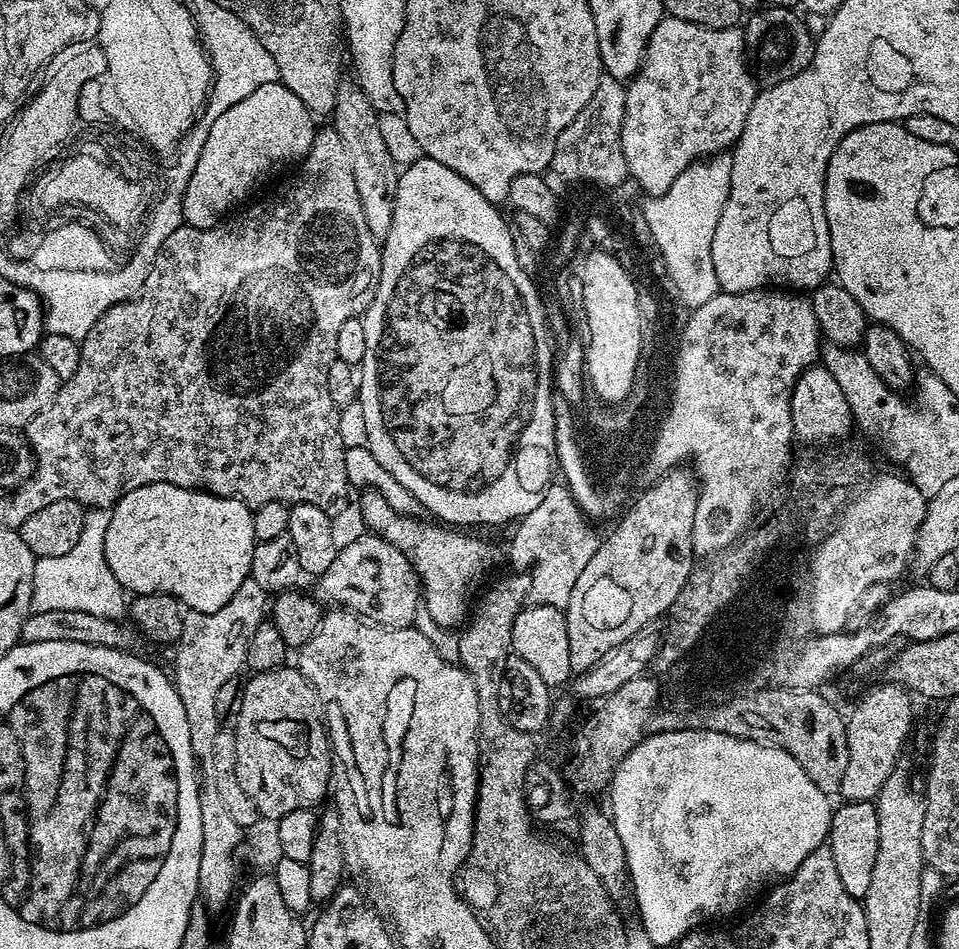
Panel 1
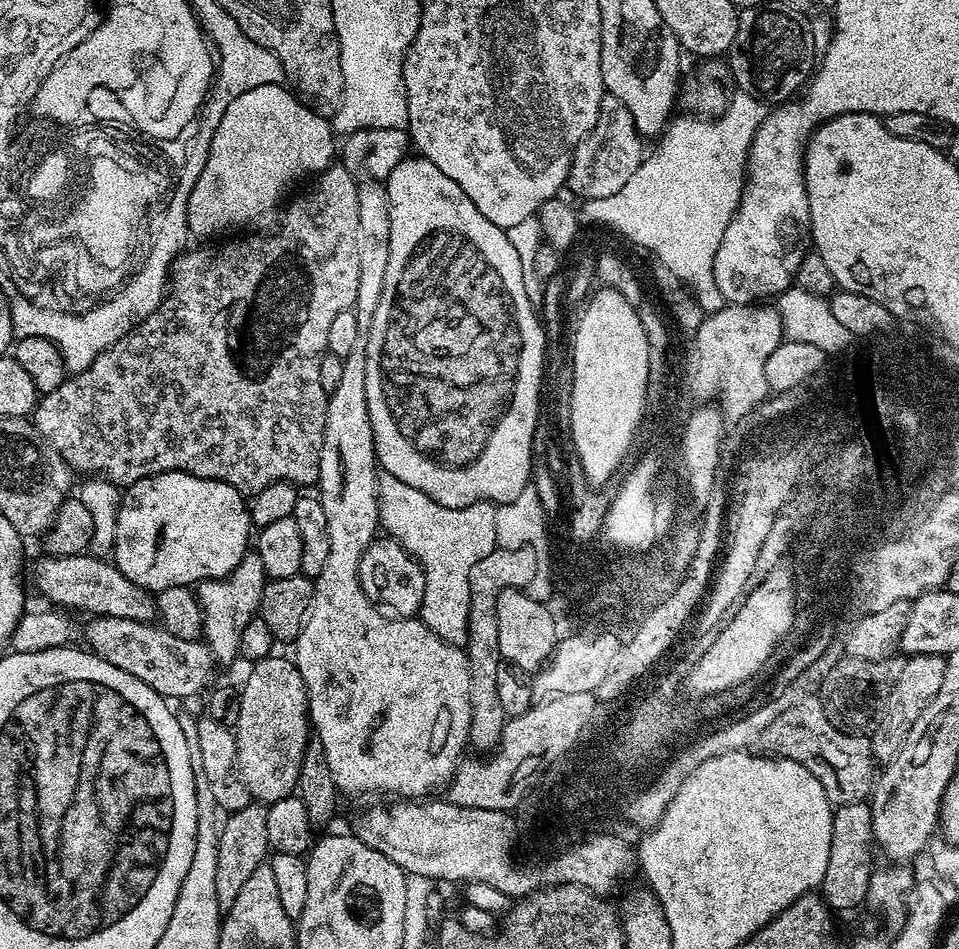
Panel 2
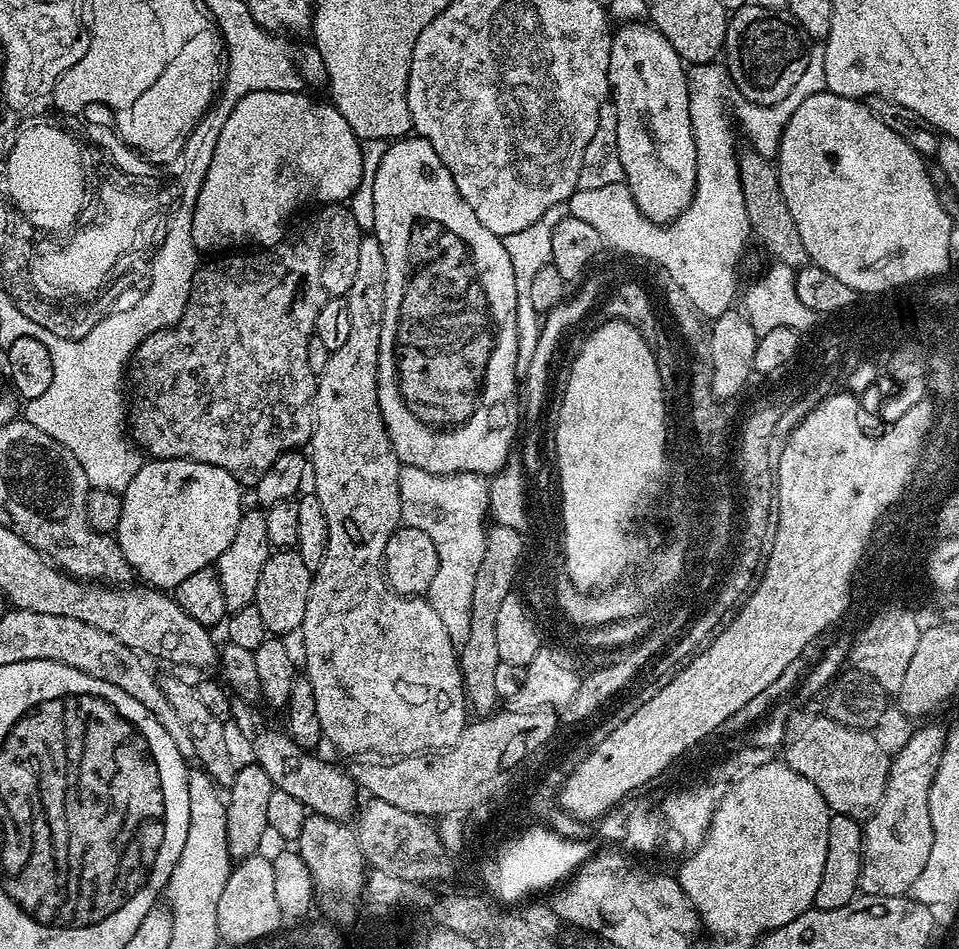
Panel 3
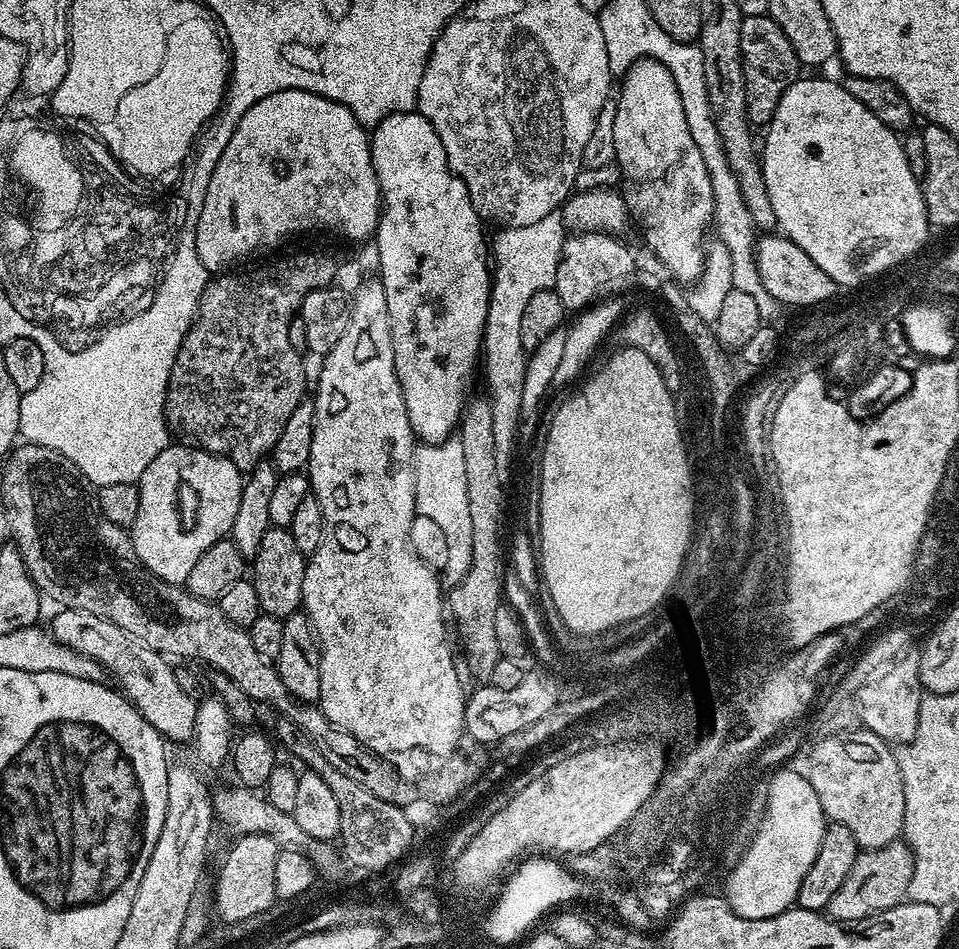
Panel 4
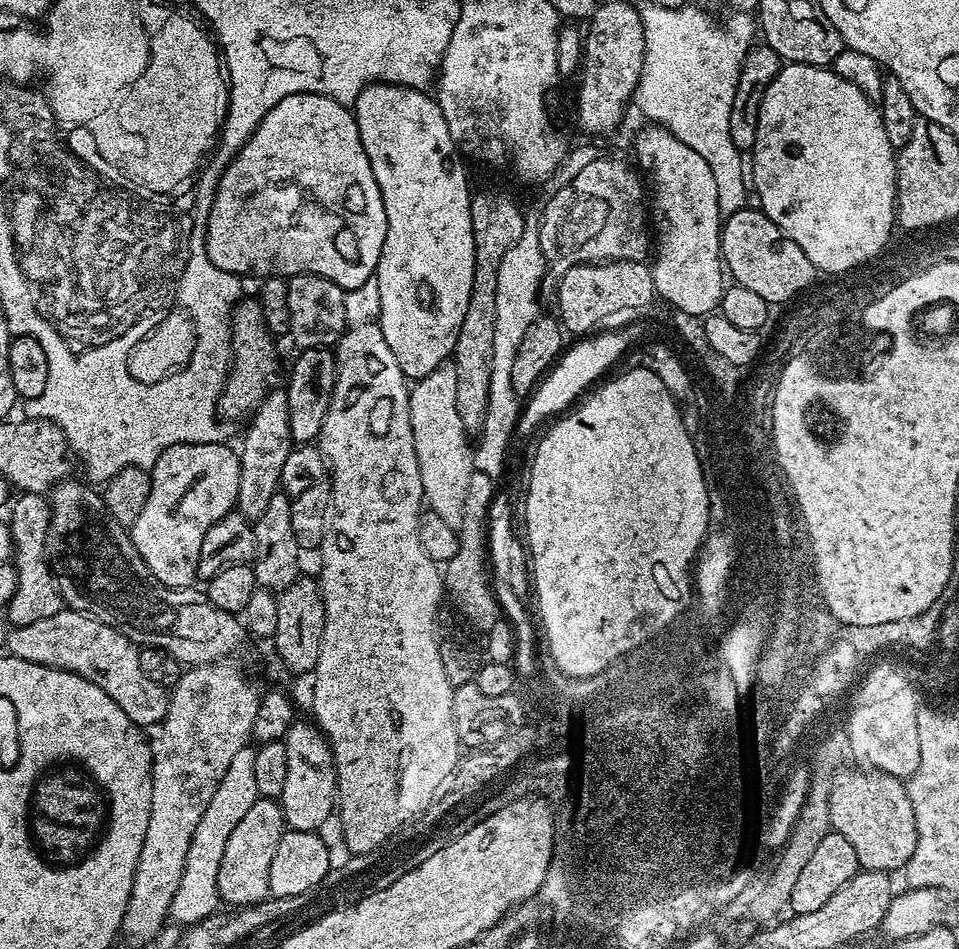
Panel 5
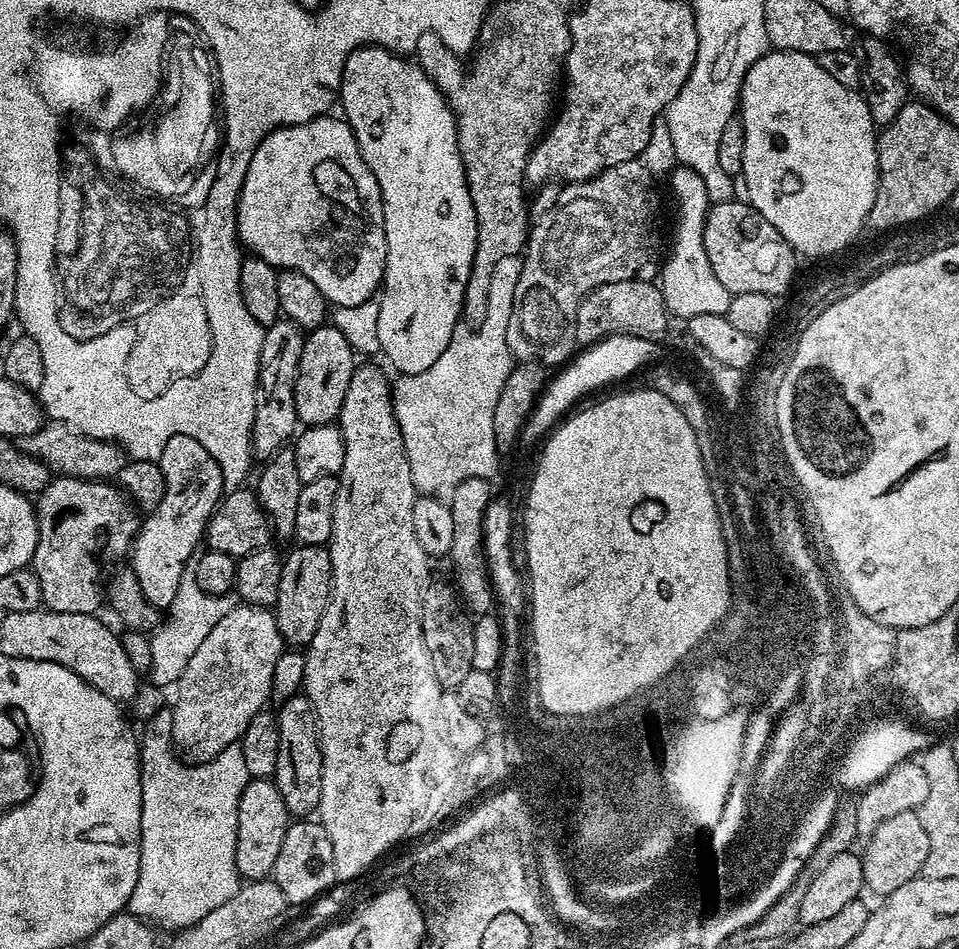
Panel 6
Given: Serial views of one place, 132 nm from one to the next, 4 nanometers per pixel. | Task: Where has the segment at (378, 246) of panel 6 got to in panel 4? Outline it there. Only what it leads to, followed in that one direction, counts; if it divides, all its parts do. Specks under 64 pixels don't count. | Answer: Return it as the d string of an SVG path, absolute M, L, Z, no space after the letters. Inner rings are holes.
M282 90L278 94L270 94L270 98L262 98L262 102L254 102L246 114L238 122L234 134L230 134L230 142L226 142L226 150L222 150L222 158L218 158L218 166L214 166L214 174L210 174L210 186L206 186L206 198L202 202L202 210L198 214L198 226L196 227L196 249L202 266L210 274L220 274L231 269L235 260L251 254L255 248L263 244L276 244L287 236L296 236L299 232L308 232L311 228L333 228L341 232L348 240L363 242L369 239L376 231L376 225L380 223L380 183L374 170L372 161L372 146L369 133L364 125L350 114L346 106L338 102L328 100L317 92L306 90Z

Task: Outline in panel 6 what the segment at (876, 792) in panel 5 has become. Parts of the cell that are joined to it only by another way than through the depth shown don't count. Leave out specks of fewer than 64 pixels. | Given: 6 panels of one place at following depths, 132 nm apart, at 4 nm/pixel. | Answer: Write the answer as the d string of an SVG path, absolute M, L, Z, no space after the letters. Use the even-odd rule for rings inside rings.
M915 811L894 814L892 818L886 818L867 837L868 844L862 851L862 870L864 871L864 886L876 898L883 898L894 894L898 886L906 886L906 882L915 880L921 875L923 863L929 853L929 839L926 836L925 827L919 821Z

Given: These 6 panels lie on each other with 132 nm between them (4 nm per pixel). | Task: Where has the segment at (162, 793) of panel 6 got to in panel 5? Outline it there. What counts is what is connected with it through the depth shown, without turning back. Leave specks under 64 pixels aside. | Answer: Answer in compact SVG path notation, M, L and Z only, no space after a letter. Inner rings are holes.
M249 746L238 750L234 759L222 774L222 782L214 790L214 798L210 798L210 806L202 814L198 822L198 830L194 830L194 838L190 842L190 850L186 854L186 866L182 874L182 882L174 896L170 909L170 916L177 925L191 926L198 924L218 912L222 901L218 894L218 866L222 866L222 853L226 850L226 841L229 840L234 826L254 806L258 799L258 786L254 783L254 758L256 748Z

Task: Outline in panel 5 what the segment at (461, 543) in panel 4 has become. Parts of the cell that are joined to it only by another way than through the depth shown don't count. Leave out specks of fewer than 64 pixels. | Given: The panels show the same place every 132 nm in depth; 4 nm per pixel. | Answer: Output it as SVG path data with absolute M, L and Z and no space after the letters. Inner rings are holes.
M441 366L411 385L410 426L414 434L414 450L422 474L422 490L427 507L434 512L444 512L442 520L451 528L459 529L465 494L460 490L458 473L465 473L466 442L469 433L464 431L462 418L456 409L456 370L452 366Z

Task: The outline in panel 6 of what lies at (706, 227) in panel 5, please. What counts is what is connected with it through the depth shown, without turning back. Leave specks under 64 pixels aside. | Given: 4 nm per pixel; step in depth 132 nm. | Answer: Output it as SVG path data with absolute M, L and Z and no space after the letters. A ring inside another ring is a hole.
M676 166L670 173L670 179L672 179L672 196L676 199L676 237L672 240L672 253L667 253L666 259L662 264L662 271L658 276L658 287L660 293L664 295L664 304L668 308L669 313L673 317L681 316L681 318L687 318L693 316L694 314L718 314L719 316L725 315L730 306L730 302L733 298L733 293L726 290L726 286L722 286L722 282L718 282L718 278L714 278L714 270L710 270L710 258L706 258L706 246L704 245L704 227L706 226L706 218L708 217L708 210L710 207L710 201L708 195L706 194L706 186L702 182L702 178L698 174L690 169L683 166Z

